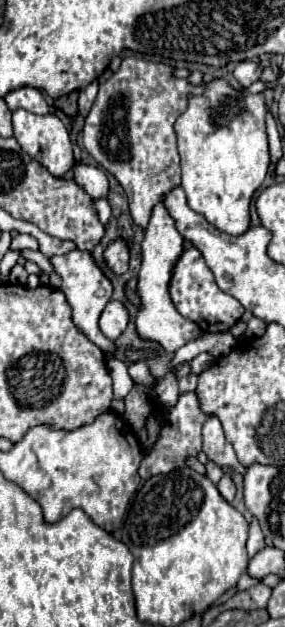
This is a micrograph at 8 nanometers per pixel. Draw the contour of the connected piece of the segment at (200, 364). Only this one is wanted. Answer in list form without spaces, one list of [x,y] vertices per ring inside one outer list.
[[[201,353],[193,360],[191,360],[191,372],[195,372],[195,374],[199,374],[199,372],[203,372],[205,368],[209,368],[211,364],[213,364],[213,356],[209,353]]]

